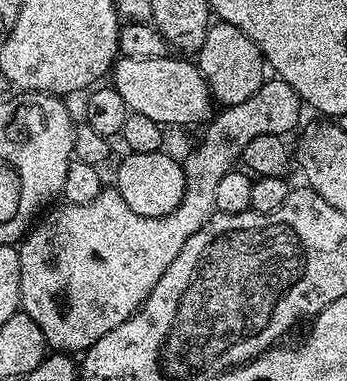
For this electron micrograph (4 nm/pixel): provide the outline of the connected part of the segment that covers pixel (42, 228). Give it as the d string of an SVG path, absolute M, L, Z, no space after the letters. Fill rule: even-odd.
M273 76L262 82L255 96L247 96L243 104L226 106L220 111L222 114L214 113L204 127L206 130L201 143L183 158L185 199L179 208L175 208L175 212L162 218L139 216L139 212L131 212L116 188L103 188L99 196L91 200L91 204L61 204L58 210L50 209L50 214L45 219L42 217L24 235L19 246L20 309L29 314L31 320L39 324L39 328L43 328L46 343L57 352L84 352L91 348L91 344L95 344L95 340L103 340L107 332L119 328L119 324L137 313L155 284L159 284L159 276L171 268L171 260L183 252L183 244L187 244L187 240L191 240L191 236L195 236L195 232L199 232L199 228L203 228L203 224L207 224L207 220L213 217L217 210L215 191L219 180L238 165L243 148L247 148L255 136L289 136L301 118L301 110L303 103L295 88L291 88L291 84L282 78Z

